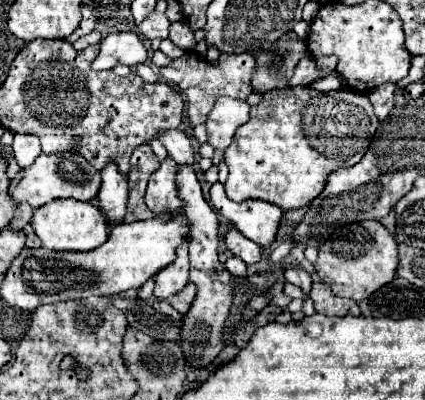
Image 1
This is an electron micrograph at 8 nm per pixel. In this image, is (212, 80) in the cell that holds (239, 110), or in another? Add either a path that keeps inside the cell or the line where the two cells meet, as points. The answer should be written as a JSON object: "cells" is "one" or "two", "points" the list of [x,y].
{"cells":"two","points":[[205,124],[218,98],[229,96],[239,101],[247,100]]}

